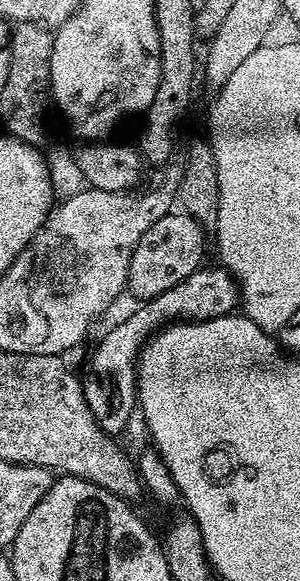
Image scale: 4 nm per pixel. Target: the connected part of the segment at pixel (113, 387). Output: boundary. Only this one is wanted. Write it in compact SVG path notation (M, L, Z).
M202 265L155 299L147 299L127 319L122 319L102 340L90 359L90 372L82 379L82 392L104 433L115 437L136 415L138 402L138 356L150 341L151 335L175 321L215 319L229 315L239 306L240 292L234 276L221 265Z

